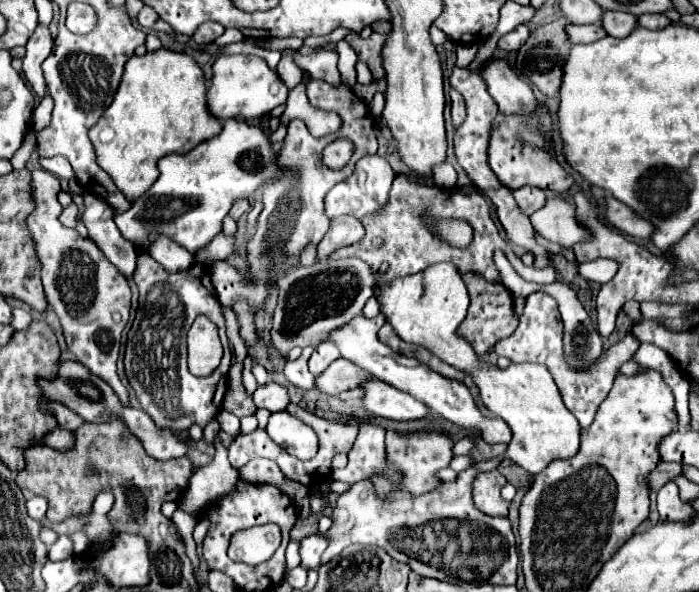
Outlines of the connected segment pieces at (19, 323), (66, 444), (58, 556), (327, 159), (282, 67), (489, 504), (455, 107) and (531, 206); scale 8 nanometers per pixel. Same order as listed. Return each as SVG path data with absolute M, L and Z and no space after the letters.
M13 308L12 313L13 320L10 325L15 331L20 331L29 327L32 321L32 317L29 312L20 308Z
M57 427L55 433L49 433L44 439L45 444L61 452L71 449L74 442L75 436L73 431L61 429L61 427Z
M61 535L49 549L49 561L63 561L73 555L73 545L67 535Z
M341 137L341 139L331 141L323 149L323 163L329 169L343 169L347 165L347 161L351 159L351 155L353 155L353 143L351 141L345 141Z
M283 55L283 57L281 57L281 61L279 61L279 65L277 65L277 73L279 73L281 81L283 81L289 89L297 87L297 85L301 83L301 79L303 79L303 71L291 61L289 55Z
M499 471L479 473L473 485L473 501L475 507L493 517L507 517L509 503L501 499L499 491L507 483L507 479Z
M451 89L451 115L453 115L453 127L457 129L459 127L459 123L463 123L465 121L465 101L463 101L463 97L455 91L455 89Z
M521 187L521 189L517 189L515 193L515 201L517 201L517 205L521 207L521 211L525 213L525 215L531 215L531 213L535 213L537 209L541 209L541 205L545 205L545 193L541 191L541 189L537 189L537 187Z

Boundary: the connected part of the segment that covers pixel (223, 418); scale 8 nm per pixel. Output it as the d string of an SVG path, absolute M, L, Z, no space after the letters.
M221 411L219 417L217 417L217 421L221 423L221 429L223 429L227 435L231 435L231 437L241 435L241 431L239 431L239 419L237 419L233 413Z

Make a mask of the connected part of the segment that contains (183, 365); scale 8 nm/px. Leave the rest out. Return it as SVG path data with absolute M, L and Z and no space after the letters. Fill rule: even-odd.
M139 251L137 269L133 279L139 287L139 309L133 327L127 335L125 347L125 375L141 403L141 409L149 413L155 425L163 431L185 433L191 425L205 425L217 417L223 405L227 389L227 371L231 367L231 345L225 335L225 323L221 305L211 285L211 273L205 265L195 263L187 271L167 273L149 253ZM205 315L217 327L225 349L221 367L211 377L195 377L187 369L187 333L193 321Z

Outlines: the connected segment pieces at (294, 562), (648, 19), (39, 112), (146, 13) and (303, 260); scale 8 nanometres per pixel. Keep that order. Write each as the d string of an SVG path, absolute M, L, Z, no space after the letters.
M289 543L287 553L285 553L285 573L295 569L299 565L299 543Z
M655 13L655 15L639 15L637 17L637 23L641 25L641 27L647 27L647 29L663 29L663 27L667 27L671 21L663 15L663 13Z
M49 93L41 99L39 107L35 109L31 118L32 129L44 129L51 122L51 111L53 111L53 99L49 97Z
M143 7L141 13L139 13L139 17L137 17L137 23L139 23L145 31L157 31L161 19L159 19L159 15L157 15L151 7Z
M307 245L301 251L301 257L297 259L299 259L299 265L313 265L317 261L317 245Z

